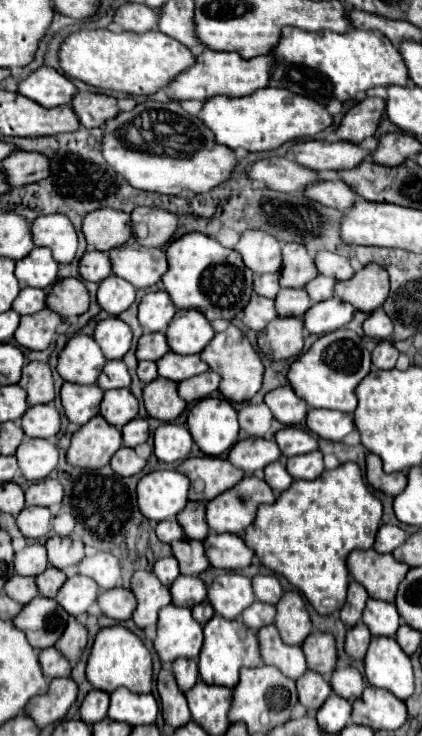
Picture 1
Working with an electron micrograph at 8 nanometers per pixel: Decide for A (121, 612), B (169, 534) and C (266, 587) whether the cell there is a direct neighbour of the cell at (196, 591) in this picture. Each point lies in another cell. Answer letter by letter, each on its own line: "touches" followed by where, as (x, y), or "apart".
A: apart
B: apart
C: apart

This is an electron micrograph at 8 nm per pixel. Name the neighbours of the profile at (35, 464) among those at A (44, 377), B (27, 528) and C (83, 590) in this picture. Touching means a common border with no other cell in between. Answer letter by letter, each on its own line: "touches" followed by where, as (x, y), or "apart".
A: apart
B: apart
C: apart

